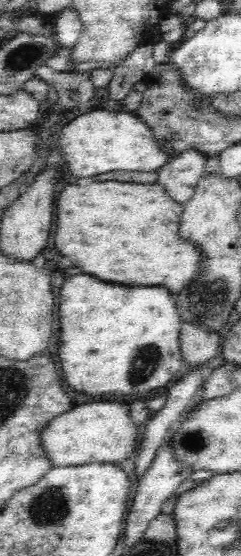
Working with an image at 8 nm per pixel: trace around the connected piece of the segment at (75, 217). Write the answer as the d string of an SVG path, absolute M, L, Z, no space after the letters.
M72 183L58 193L54 207L54 249L86 275L118 285L166 287L170 293L178 293L196 271L198 253L176 235L182 207L170 201L157 183Z

